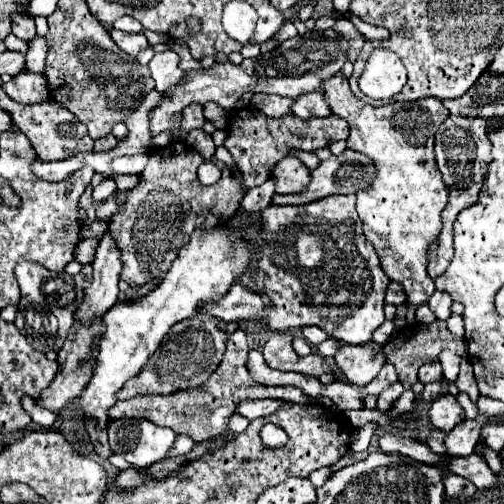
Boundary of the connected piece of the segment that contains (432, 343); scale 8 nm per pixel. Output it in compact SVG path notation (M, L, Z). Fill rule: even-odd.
M436 319L436 321L430 323L430 325L420 325L420 323L416 323L416 325L412 325L412 327L406 327L406 331L402 331L396 339L392 339L392 341L388 341L388 343L384 345L384 355L386 355L386 361L390 361L390 363L396 367L400 383L402 383L406 389L410 389L410 387L418 381L418 369L420 369L424 363L436 361L438 355L440 355L440 351L444 351L444 349L450 349L450 351L454 351L456 355L462 355L462 353L466 351L466 347L468 347L468 345L466 345L466 341L464 341L462 337L452 335L452 333L448 331L446 323Z

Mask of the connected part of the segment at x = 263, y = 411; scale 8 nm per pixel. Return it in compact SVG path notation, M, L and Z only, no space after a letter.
M248 399L248 401L240 401L236 405L236 413L252 421L252 419L266 417L266 415L274 413L274 409L278 409L280 405L284 405L284 401L278 401L278 399Z

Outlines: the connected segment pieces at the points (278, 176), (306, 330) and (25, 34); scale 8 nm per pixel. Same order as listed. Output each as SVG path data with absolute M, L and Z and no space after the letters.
M284 157L270 169L270 177L276 181L276 193L300 193L310 181L310 169L296 157Z
M302 327L302 333L304 333L306 341L308 341L312 347L318 347L322 341L328 339L326 331L322 331L320 327Z
M12 13L12 33L24 41L32 41L36 37L34 19L24 13Z

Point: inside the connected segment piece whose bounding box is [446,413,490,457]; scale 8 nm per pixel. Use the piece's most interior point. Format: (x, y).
(461, 441)

